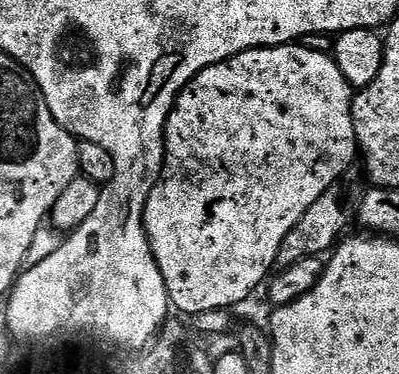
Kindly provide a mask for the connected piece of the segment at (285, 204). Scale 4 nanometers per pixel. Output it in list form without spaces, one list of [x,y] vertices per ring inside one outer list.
[[[303,43],[247,49],[228,61],[206,67],[177,95],[176,104],[172,106],[172,114],[164,128],[164,169],[156,180],[156,186],[150,191],[150,199],[144,208],[144,230],[154,259],[164,276],[168,299],[175,312],[177,309],[180,313],[195,315],[219,309],[231,310],[232,305],[242,304],[260,284],[263,286],[269,280],[276,256],[282,247],[282,239],[294,231],[294,223],[298,223],[298,219],[310,211],[310,206],[321,197],[322,191],[326,191],[326,187],[330,187],[337,179],[343,178],[352,160],[355,157],[357,160],[356,128],[352,118],[353,96],[352,85],[337,67],[335,56],[310,51]]]

